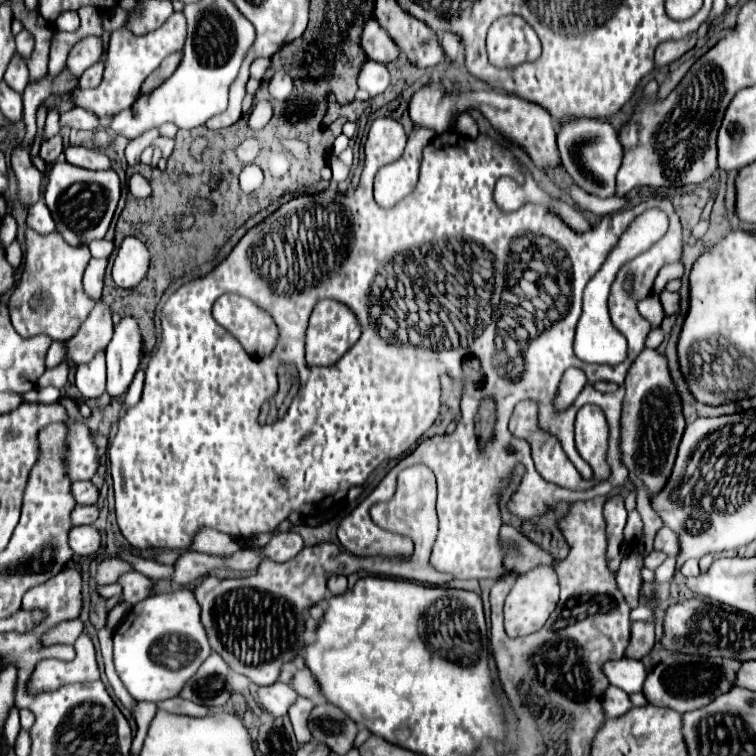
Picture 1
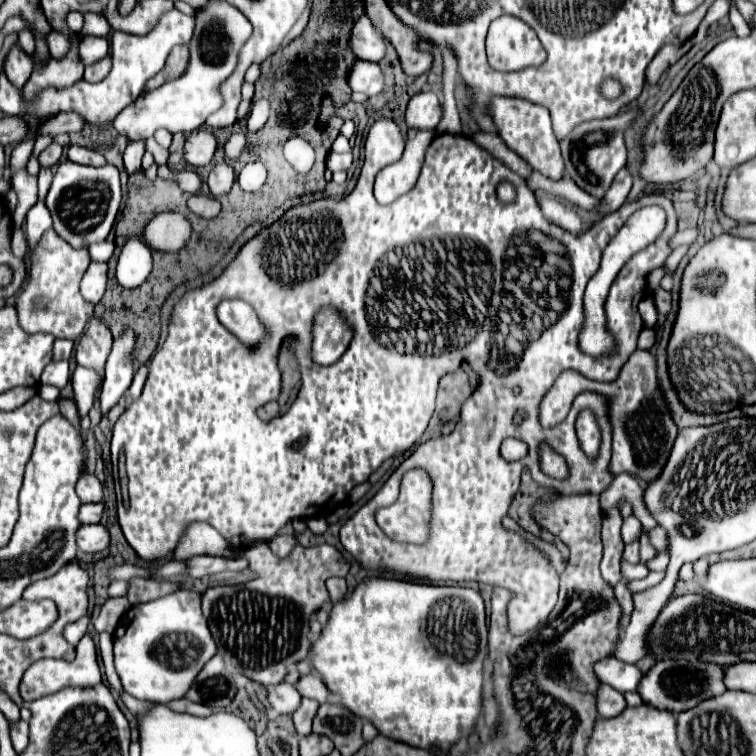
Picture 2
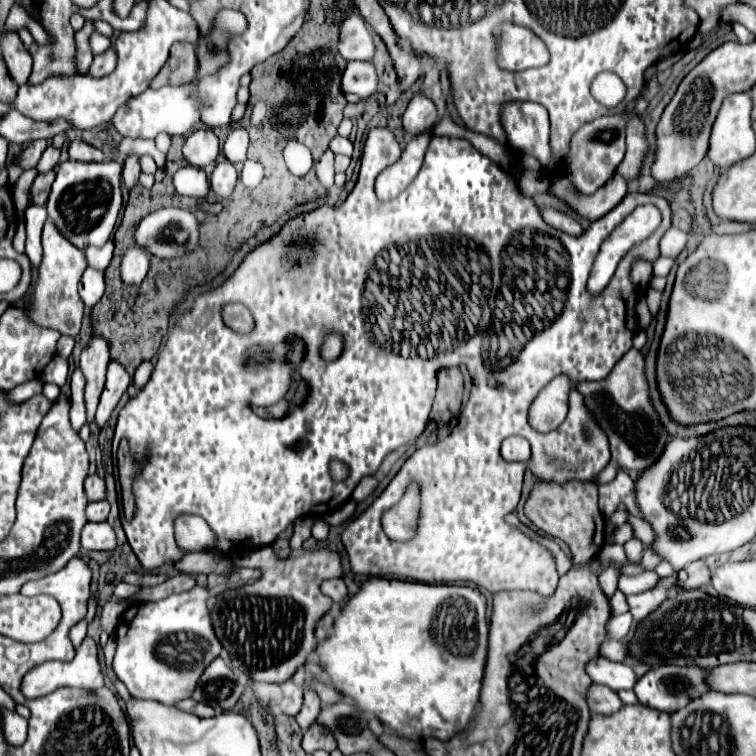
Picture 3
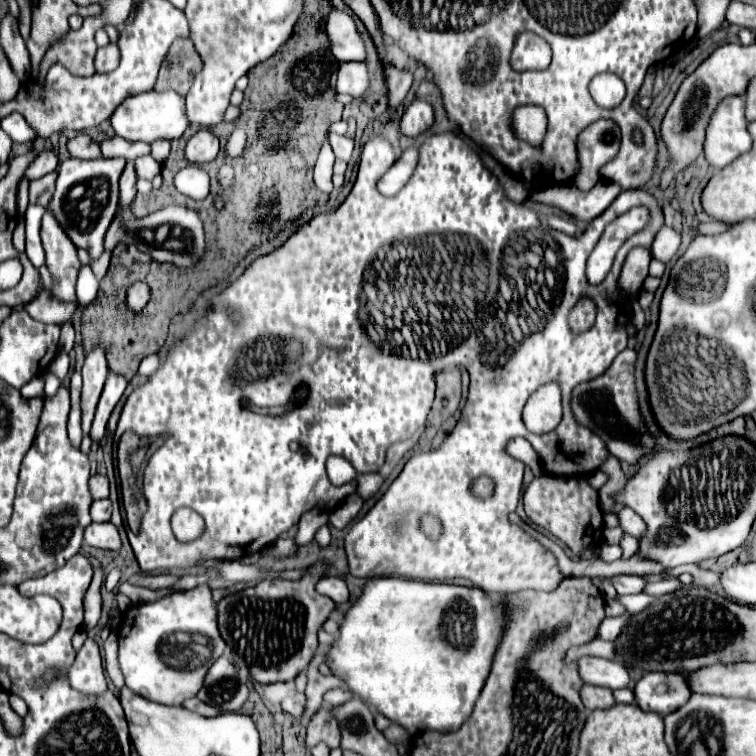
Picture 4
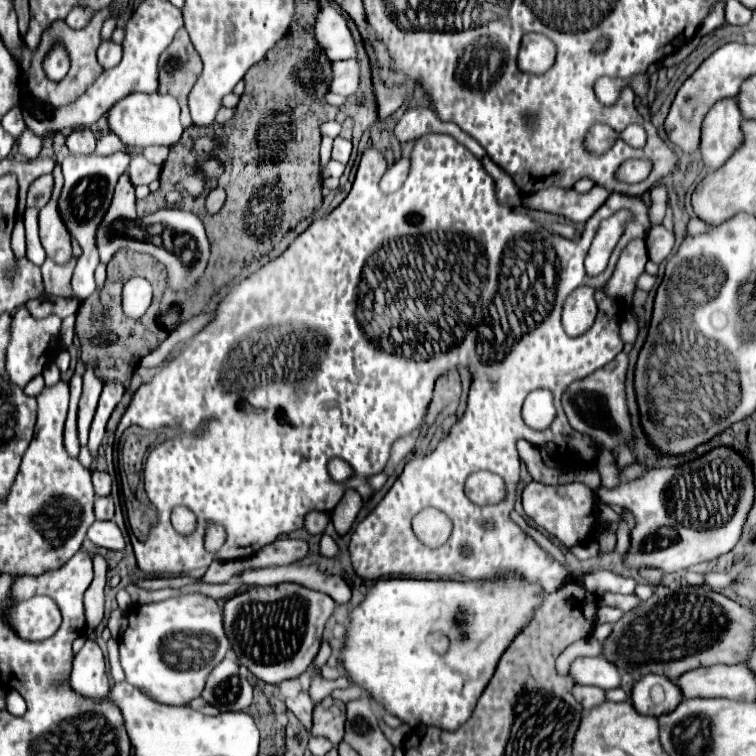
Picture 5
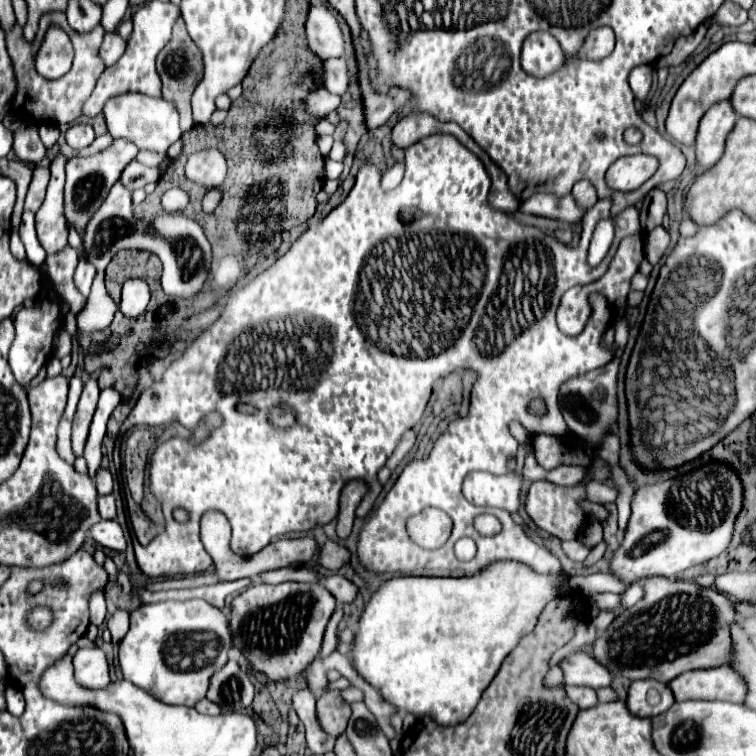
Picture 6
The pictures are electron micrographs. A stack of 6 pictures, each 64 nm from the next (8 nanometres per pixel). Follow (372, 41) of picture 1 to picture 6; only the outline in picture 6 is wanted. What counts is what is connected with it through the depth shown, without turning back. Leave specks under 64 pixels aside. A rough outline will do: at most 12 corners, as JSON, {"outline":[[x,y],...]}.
{"outline":[[310,6],[304,26],[312,54],[342,56],[342,32],[332,10]]}

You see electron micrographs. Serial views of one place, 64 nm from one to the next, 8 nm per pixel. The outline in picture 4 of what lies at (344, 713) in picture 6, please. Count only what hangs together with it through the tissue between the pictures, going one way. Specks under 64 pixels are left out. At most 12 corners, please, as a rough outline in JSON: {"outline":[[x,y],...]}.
{"outline":[[320,708],[310,724],[306,746],[340,746],[334,708]]}

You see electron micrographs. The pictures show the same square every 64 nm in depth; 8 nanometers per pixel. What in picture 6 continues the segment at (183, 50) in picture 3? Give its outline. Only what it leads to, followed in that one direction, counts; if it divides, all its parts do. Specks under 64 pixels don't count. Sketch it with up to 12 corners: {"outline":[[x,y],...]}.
{"outline":[[178,18],[156,68],[162,94],[192,122],[190,96],[204,74],[202,52]]}

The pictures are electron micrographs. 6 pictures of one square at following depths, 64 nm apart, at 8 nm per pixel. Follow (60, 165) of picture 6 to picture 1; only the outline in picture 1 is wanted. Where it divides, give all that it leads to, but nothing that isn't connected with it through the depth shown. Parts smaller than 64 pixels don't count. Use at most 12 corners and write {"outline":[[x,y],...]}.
{"outline":[[26,230],[16,332],[70,340],[96,304],[88,246]]}

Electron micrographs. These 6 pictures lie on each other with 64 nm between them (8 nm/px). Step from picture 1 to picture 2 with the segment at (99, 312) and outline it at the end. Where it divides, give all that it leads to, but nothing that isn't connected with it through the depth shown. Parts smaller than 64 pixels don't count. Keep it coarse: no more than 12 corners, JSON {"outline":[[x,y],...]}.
{"outline":[[92,318],[76,350],[78,364],[100,372],[110,348],[110,330]]}

